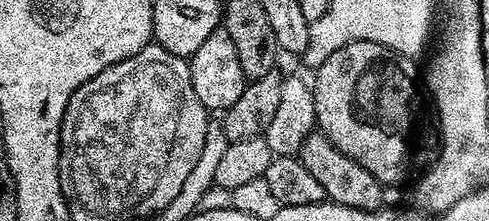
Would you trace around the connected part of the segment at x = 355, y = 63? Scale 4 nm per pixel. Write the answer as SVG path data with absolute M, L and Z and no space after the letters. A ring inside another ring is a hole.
M351 42L338 48L338 52L330 55L321 66L315 67L316 82L311 83L317 127L338 152L344 152L350 160L362 164L370 176L388 188L399 187L404 184L400 182L406 181L412 173L423 171L438 150L437 127L431 117L424 118L426 83L416 66L413 59L403 58L382 44Z

